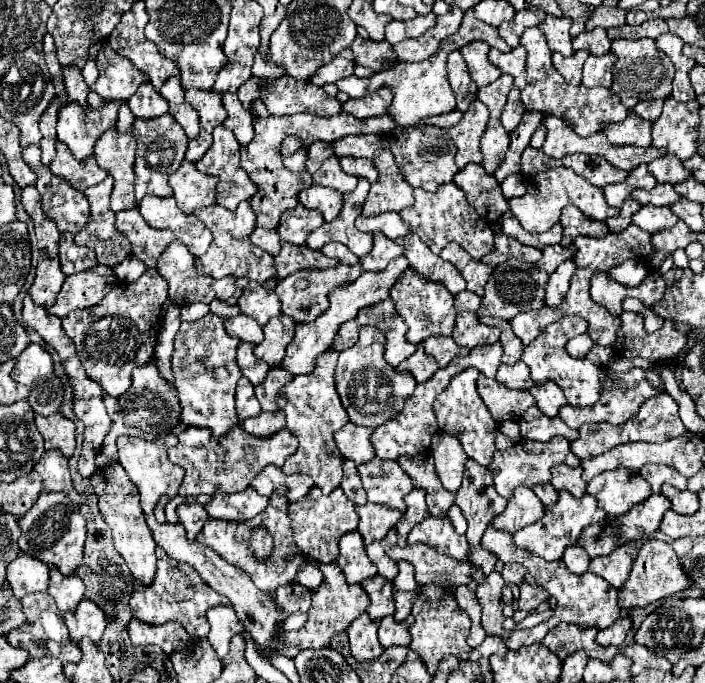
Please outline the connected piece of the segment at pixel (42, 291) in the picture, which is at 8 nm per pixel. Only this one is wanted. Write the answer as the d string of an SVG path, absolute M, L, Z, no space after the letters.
M43 255L39 265L37 265L37 275L35 275L35 281L33 281L31 289L29 289L29 295L37 305L51 307L55 303L57 293L61 291L63 283L65 283L65 275L61 273L59 259L57 257L47 259Z

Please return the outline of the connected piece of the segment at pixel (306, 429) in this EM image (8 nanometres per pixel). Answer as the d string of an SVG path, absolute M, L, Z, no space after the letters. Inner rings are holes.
M329 349L327 353L319 355L315 361L313 373L295 377L291 383L281 387L279 399L277 399L277 405L287 417L287 429L299 439L299 447L295 455L291 455L281 469L285 475L293 475L293 473L309 475L325 495L329 495L341 483L343 455L337 451L333 435L349 423L347 411L343 409L339 395L335 391L333 373L335 373L337 357L339 353L335 349Z

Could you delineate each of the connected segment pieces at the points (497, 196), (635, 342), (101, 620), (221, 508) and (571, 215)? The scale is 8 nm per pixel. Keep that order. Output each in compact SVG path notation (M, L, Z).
M469 163L465 169L457 171L453 177L455 185L465 191L469 205L489 223L501 219L507 211L507 201L501 193L499 183L493 175L487 175L485 169L477 163Z
M623 313L619 337L613 343L615 355L621 357L643 357L647 361L663 361L683 351L687 335L675 329L675 323L667 319L655 333L645 333L643 317L639 313Z
M83 599L77 605L75 613L65 613L65 625L73 643L79 643L83 637L89 637L97 645L105 631L105 613L93 601Z
M247 487L241 493L225 493L213 495L205 505L205 511L213 519L237 521L237 519L253 519L267 507L269 497L261 497L253 487Z
M569 205L563 209L559 223L563 225L563 247L569 247L575 237L579 235L587 235L587 237L605 237L609 235L609 227L603 221L593 221L589 217L585 217L577 207Z

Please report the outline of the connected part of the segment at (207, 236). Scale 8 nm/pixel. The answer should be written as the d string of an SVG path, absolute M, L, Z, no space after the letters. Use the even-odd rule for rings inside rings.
M147 195L147 197L141 201L141 205L139 205L139 213L143 215L145 223L149 223L151 227L173 231L173 233L175 233L175 239L179 239L181 243L185 243L185 247L189 247L189 251L191 251L193 257L201 257L201 255L207 251L209 243L211 243L211 231L209 231L195 215L183 213L183 211L177 207L177 203L175 203L173 197L161 199L161 197Z

